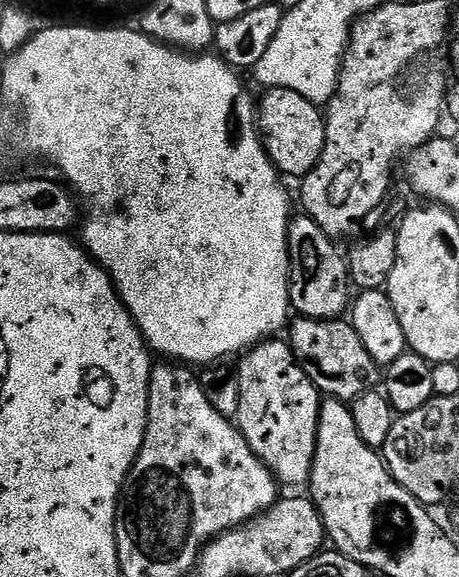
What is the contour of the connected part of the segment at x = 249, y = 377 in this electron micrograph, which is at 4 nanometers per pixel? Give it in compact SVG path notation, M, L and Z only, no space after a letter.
M283 339L261 341L242 354L237 377L241 387L237 424L251 450L270 467L276 481L284 486L306 486L315 458L321 394L299 366L290 344L279 340Z

